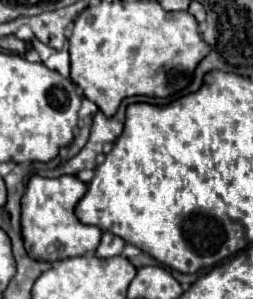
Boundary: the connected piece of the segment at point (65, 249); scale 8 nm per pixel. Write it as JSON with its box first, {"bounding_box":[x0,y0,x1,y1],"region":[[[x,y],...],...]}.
{"bounding_box":[22,176,102,262],"region":[[[32,176],[28,180],[26,192],[22,196],[22,240],[30,258],[56,262],[62,258],[84,256],[98,248],[102,230],[98,226],[86,226],[78,222],[74,216],[74,206],[86,194],[86,184],[76,176],[60,176],[60,178],[42,178]]]}

